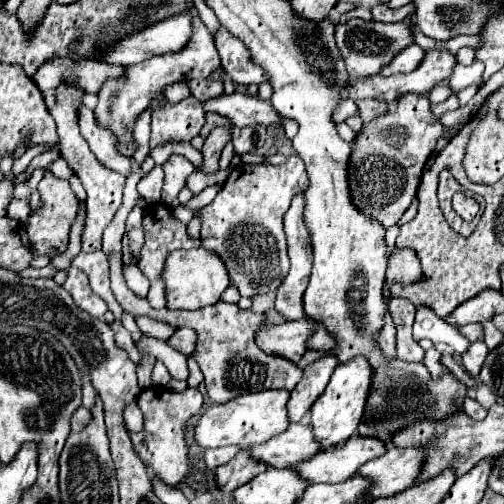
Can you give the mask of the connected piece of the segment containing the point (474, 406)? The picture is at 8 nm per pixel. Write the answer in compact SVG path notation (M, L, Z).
M465 397L463 399L463 403L461 403L461 407L459 407L461 411L465 411L471 419L483 419L485 417L485 411L479 407L479 403L477 401L473 401L473 399L469 399L469 397Z

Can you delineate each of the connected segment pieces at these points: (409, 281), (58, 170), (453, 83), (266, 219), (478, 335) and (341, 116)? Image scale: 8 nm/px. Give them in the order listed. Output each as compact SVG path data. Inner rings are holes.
M395 247L391 257L389 257L389 265L387 265L387 277L385 277L385 287L383 287L383 301L385 305L391 303L393 299L393 285L413 285L417 281L423 279L423 271L421 271L421 263L419 257L413 253L413 249L399 249Z
M59 157L59 161L55 161L55 163L51 163L47 169L51 169L55 175L59 175L61 179L69 179L71 175L73 175L73 171L69 169L69 165L65 163L65 159L61 159Z
M475 61L475 63L469 65L469 67L457 65L457 67L453 67L453 73L451 73L447 85L451 87L453 93L459 93L459 91L463 91L463 89L469 87L469 85L479 83L481 77L483 77L483 63Z
M291 155L281 165L239 165L233 167L217 197L205 205L201 215L201 243L223 257L231 283L239 287L245 297L275 291L279 281L287 275L289 257L283 233L283 215L289 209L293 197L309 187L309 175L299 155ZM281 167L281 173L277 173ZM279 179L279 193L277 193Z
M455 325L455 329L463 335L463 337L467 337L469 341L477 341L477 339L483 339L483 329L481 329L481 325Z
M351 99L341 100L339 105L337 105L337 109L333 112L333 121L337 124L342 123L345 122L348 117L354 115L359 115L358 108L354 101Z

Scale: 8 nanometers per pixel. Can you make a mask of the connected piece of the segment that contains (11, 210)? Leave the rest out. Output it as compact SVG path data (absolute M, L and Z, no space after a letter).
M21 199L12 201L8 207L7 216L17 220L19 223L24 223L30 215L30 207L26 200Z

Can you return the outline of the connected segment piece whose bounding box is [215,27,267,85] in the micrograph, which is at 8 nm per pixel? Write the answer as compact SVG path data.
M219 29L215 35L215 47L221 55L221 65L227 71L227 75L239 83L239 85L249 85L249 83L261 83L267 81L267 73L259 69L251 59L247 49L243 49L243 43L237 37L231 37L227 29Z

